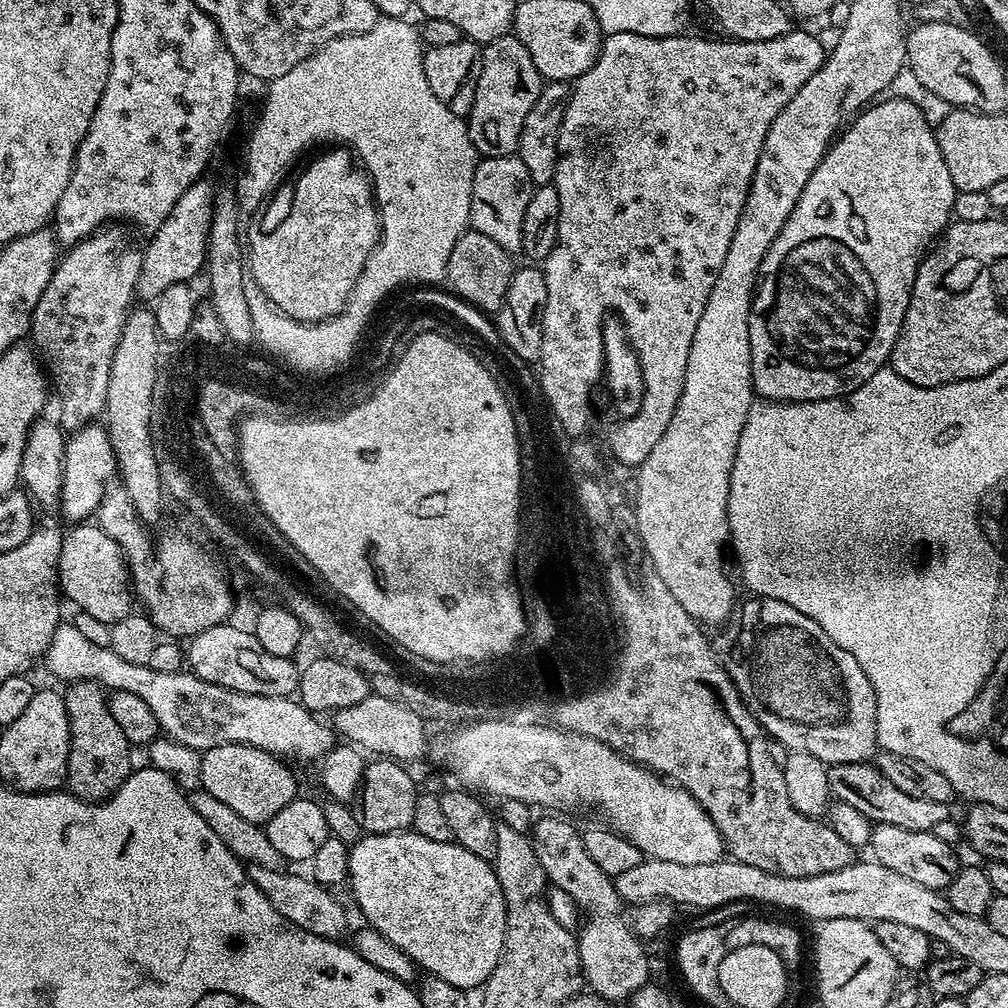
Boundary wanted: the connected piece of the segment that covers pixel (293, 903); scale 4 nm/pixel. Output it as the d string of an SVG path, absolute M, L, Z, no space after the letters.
M257 864L247 865L247 870L248 877L254 882L254 886L258 886L258 890L262 890L266 902L270 902L270 906L274 906L274 910L278 910L278 914L282 914L282 918L295 928L318 938L337 942L343 941L349 935L347 910L331 896L333 893L323 884L317 884L307 875L295 876L289 870L266 870L266 866Z

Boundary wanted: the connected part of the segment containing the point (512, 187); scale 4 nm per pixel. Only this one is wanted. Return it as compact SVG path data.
M519 155L489 156L481 159L474 170L470 190L468 223L471 231L486 234L486 238L498 242L498 246L502 246L502 250L510 254L519 253L524 247L522 222L526 222L526 206L530 206L533 191L530 170L526 170Z

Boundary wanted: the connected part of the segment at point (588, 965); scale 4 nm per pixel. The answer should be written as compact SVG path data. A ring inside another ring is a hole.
M544 814L544 817L537 819L535 823L533 823L530 831L530 839L532 845L534 846L534 854L538 854L538 862L542 862L542 870L546 875L548 875L548 883L552 888L561 888L562 890L566 890L566 894L570 894L572 898L574 898L576 902L577 908L580 909L581 913L586 917L583 921L582 927L578 932L578 943L580 945L580 970L583 976L583 979L586 981L587 987L588 984L593 993L595 995L600 996L603 1000L607 1000L609 1002L615 1002L615 1000L620 1000L620 1002L627 1001L628 997L634 994L639 987L642 987L644 984L649 983L650 976L648 976L648 956L644 953L644 948L642 945L641 937L637 936L631 923L620 914L620 908L622 909L622 901L620 899L620 895L618 894L618 890L616 889L616 881L613 877L608 876L604 873L599 866L590 859L590 854L586 854L586 846L582 846L582 838L580 837L581 829L579 827L575 828L574 825L571 824L568 820L563 820L560 816L548 816L552 814Z

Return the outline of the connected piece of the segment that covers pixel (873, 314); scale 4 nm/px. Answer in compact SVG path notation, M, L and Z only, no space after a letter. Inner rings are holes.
M884 99L873 103L867 110L861 111L847 125L848 133L846 133L846 128L843 135L829 147L822 162L814 170L810 182L806 182L794 206L792 217L784 223L778 238L774 238L770 250L764 255L764 261L760 263L761 273L752 294L752 313L748 319L748 325L750 326L750 354L752 355L752 390L761 401L801 404L811 400L834 400L849 396L854 390L862 387L878 369L885 367L889 363L892 348L896 345L896 339L908 309L918 266L929 249L933 247L934 241L950 223L957 190L950 178L950 170L946 170L946 162L942 158L942 150L936 141L933 125L929 124L922 110L918 110L918 106L905 100Z

